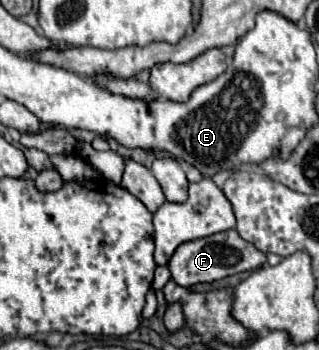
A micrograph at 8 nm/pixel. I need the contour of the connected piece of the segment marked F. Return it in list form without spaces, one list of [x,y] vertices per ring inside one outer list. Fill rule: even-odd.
[[[227,230],[227,232],[219,232],[215,236],[183,242],[175,250],[175,256],[171,256],[169,270],[171,270],[173,280],[179,286],[189,288],[189,286],[195,286],[195,284],[211,284],[215,280],[223,280],[223,278],[233,276],[233,274],[255,270],[255,268],[263,266],[265,260],[267,260],[265,254],[259,252],[253,244],[247,244],[237,234],[237,230]]]

